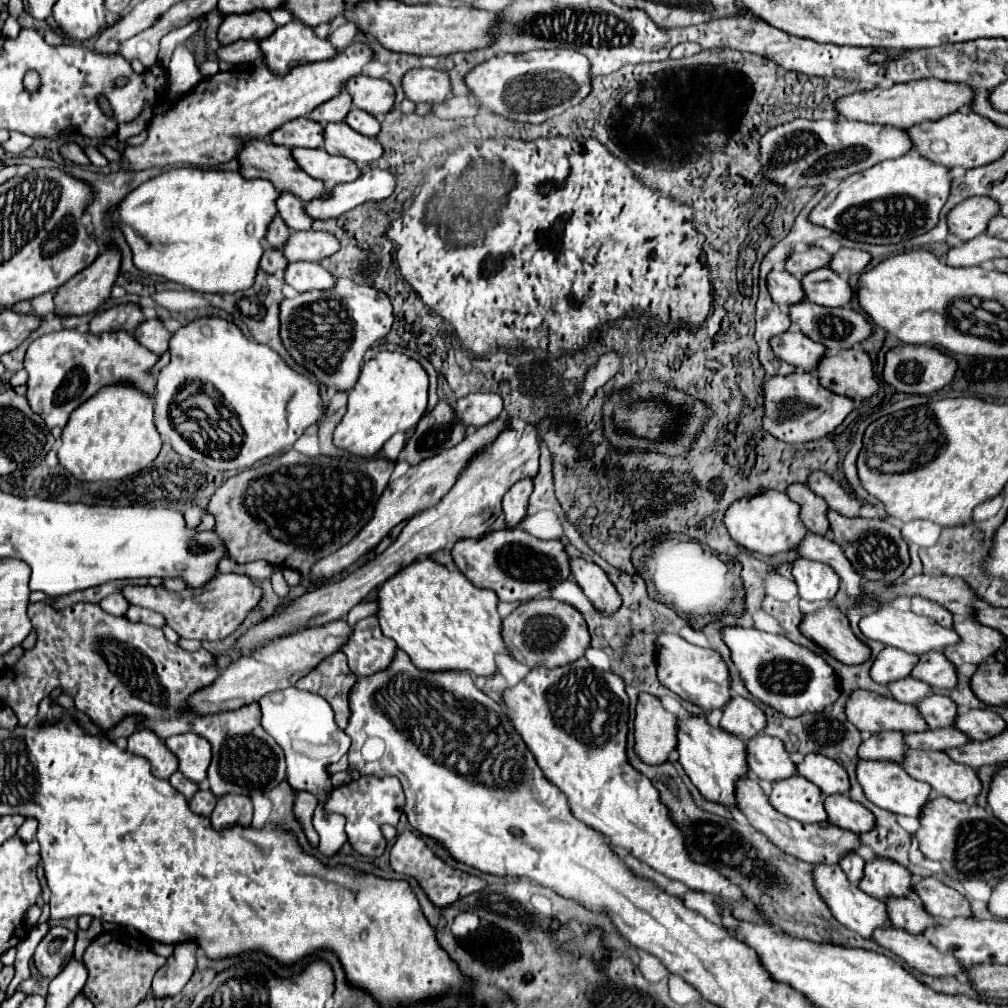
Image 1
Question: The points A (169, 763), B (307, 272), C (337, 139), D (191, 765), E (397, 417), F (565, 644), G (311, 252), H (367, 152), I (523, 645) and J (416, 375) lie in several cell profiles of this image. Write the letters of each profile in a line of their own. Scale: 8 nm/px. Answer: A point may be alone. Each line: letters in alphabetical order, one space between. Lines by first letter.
A
B
C H
D
E J
F I
G

